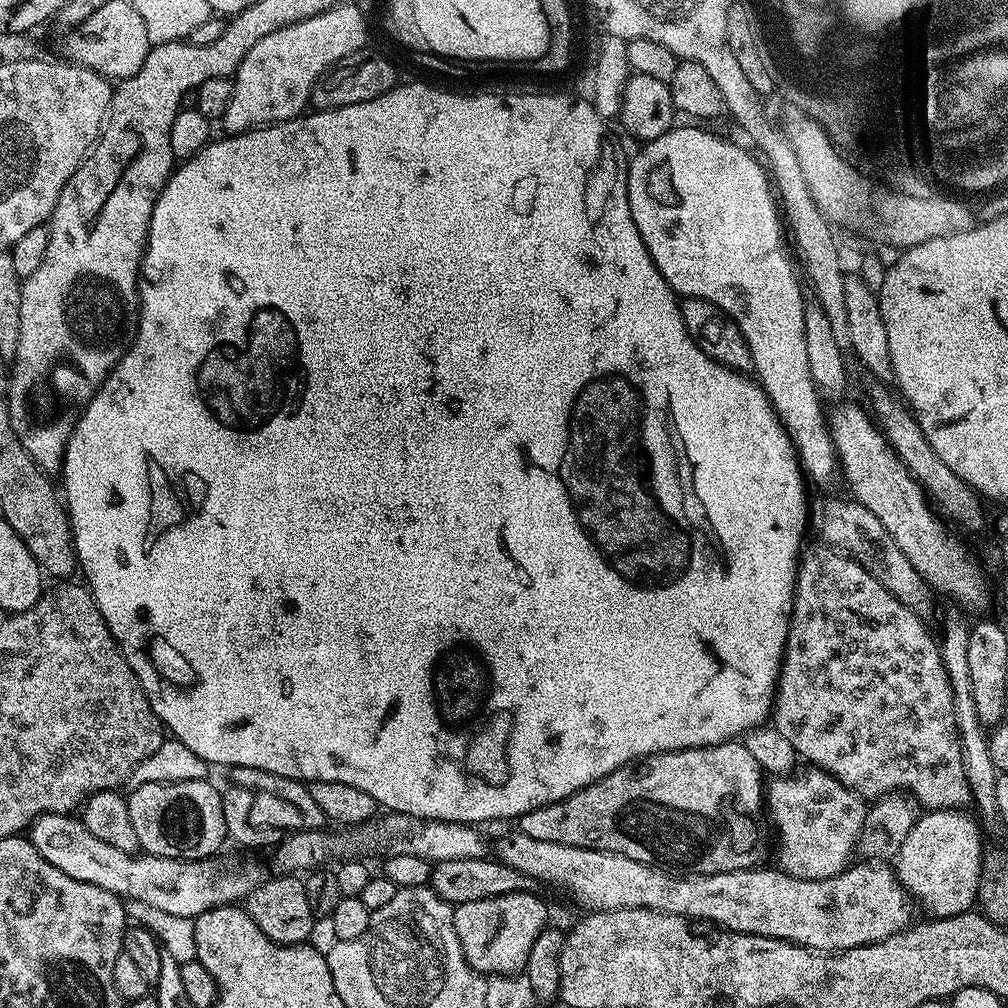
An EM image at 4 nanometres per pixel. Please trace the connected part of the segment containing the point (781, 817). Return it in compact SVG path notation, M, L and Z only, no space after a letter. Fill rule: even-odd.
M813 767L808 771L812 772L797 771L773 779L773 784L767 785L766 816L768 812L776 827L779 871L802 880L825 880L843 872L849 863L847 850L836 844L836 840L859 841L866 804L837 776L831 776L823 768Z

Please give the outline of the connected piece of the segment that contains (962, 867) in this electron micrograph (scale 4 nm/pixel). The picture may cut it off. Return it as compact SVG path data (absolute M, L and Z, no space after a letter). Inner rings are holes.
M928 810L917 819L916 825L910 830L910 834L906 834L906 842L902 842L899 852L895 853L894 871L898 882L903 886L904 891L908 893L913 901L925 904L926 907L932 908L931 915L939 918L942 916L957 916L963 912L969 911L977 903L980 894L980 882L982 879L982 860L980 864L980 832L976 829L976 824L968 816L963 816L965 813L960 810Z

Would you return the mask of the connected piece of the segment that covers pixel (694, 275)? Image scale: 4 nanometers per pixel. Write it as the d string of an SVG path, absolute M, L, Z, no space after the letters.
M674 126L670 131L668 131L666 134L662 134L662 138L654 138L653 140L647 141L643 145L644 148L641 150L640 153L637 154L636 157L633 158L632 164L631 160L630 163L627 165L628 169L628 201L630 202L630 214L632 215L632 221L634 222L634 226L638 226L638 234L642 234L642 242L646 246L646 250L650 254L650 258L654 262L654 266L657 268L658 271L662 274L662 278L666 278L666 282L668 285L672 287L673 292L676 293L677 297L683 298L686 296L693 296L694 298L700 298L702 300L705 300L706 302L713 304L714 306L718 307L723 311L733 322L736 323L736 326L740 333L742 334L742 338L746 342L746 346L750 350L750 354L752 355L752 367L754 369L754 376L755 379L758 381L761 388L764 389L764 392L766 395L768 395L768 403L772 405L773 412L776 413L777 420L780 421L786 436L788 440L790 441L795 453L796 453L796 459L799 460L801 469L807 477L809 481L812 480L816 484L824 484L827 482L828 479L831 478L832 475L837 475L838 472L838 457L836 454L836 448L832 445L832 433L828 430L828 420L826 419L826 416L822 413L820 413L820 400L822 401L821 393L818 391L817 386L815 382L810 378L810 362L806 362L806 334L804 333L804 305L806 303L806 297L803 296L802 293L800 293L800 284L798 281L796 281L796 272L794 269L792 269L792 260L793 257L790 255L788 257L788 252L786 249L784 249L784 240L786 244L786 236L785 233L782 231L782 216L781 213L778 211L778 204L777 201L774 199L774 192L773 189L770 187L770 180L769 177L766 175L765 169L762 167L761 161L757 159L755 155L754 157L751 156L750 153L747 152L744 148L739 148L736 144L731 144L728 140L723 140L720 136L715 136L712 132L703 132L703 127L700 126L692 126L696 128L680 128L681 126Z

